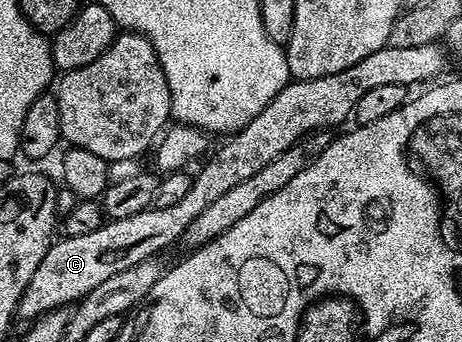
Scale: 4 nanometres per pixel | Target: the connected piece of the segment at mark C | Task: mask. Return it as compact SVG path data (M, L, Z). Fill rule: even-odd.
M439 43L426 46L388 44L338 74L330 74L326 78L292 80L278 94L274 94L271 102L247 126L231 133L225 139L228 141L199 165L200 173L197 171L193 175L190 190L180 201L174 202L174 206L153 206L138 214L130 214L130 218L108 220L90 234L78 238L64 236L53 242L46 250L46 258L38 262L38 270L34 270L26 285L16 307L17 317L21 321L33 322L48 311L75 305L86 294L90 294L94 286L102 286L106 278L121 270L130 270L130 266L138 266L138 262L148 256L159 257L163 248L170 247L175 240L183 237L190 222L194 222L194 218L198 218L206 206L218 202L218 198L222 198L222 194L228 193L233 186L258 174L258 170L274 162L278 154L286 154L286 150L290 150L290 146L297 144L303 136L309 132L323 132L338 127L347 116L349 119L355 113L359 100L377 86L413 86L435 81L439 77L436 75L444 68L444 56L446 58L445 49Z

